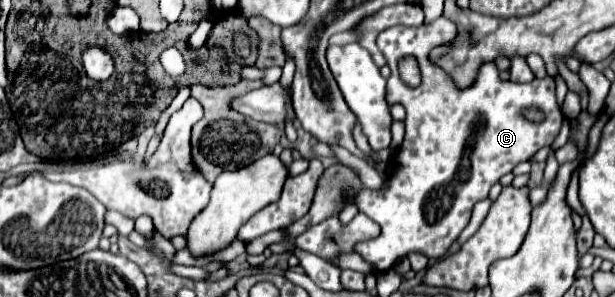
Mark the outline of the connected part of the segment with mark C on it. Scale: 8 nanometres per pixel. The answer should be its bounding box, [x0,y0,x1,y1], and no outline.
[353,16,563,272]

